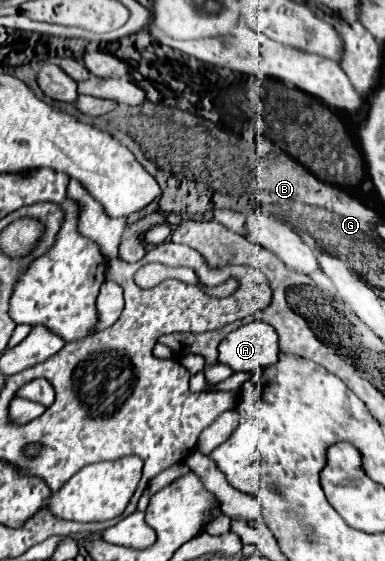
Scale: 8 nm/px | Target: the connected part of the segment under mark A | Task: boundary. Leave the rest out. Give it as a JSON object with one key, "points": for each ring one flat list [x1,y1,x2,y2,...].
{"points":[[257,319,249,323,239,320,221,329,231,331,217,345,217,361,233,371,253,373,277,361,279,343,271,325]]}

